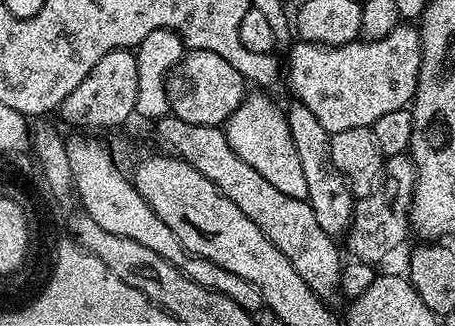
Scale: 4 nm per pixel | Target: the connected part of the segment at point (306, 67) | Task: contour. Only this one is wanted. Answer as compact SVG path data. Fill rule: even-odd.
M401 23L389 35L376 41L360 39L348 45L314 45L308 41L299 41L290 46L291 58L287 61L287 77L291 80L294 100L309 107L317 115L317 123L328 131L370 127L381 115L410 106L415 100L415 88L421 67L421 39L418 28L411 23Z

